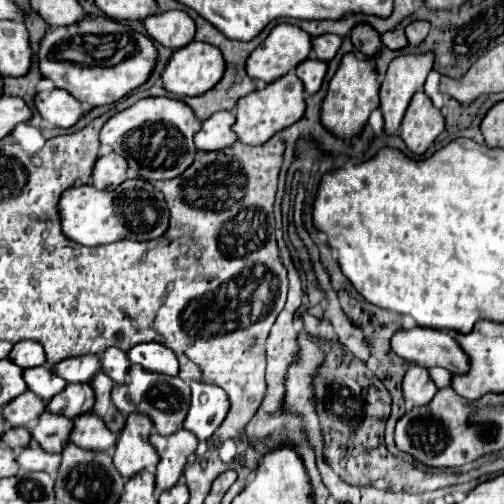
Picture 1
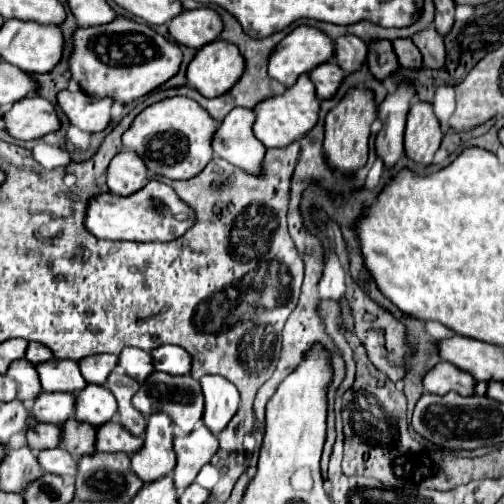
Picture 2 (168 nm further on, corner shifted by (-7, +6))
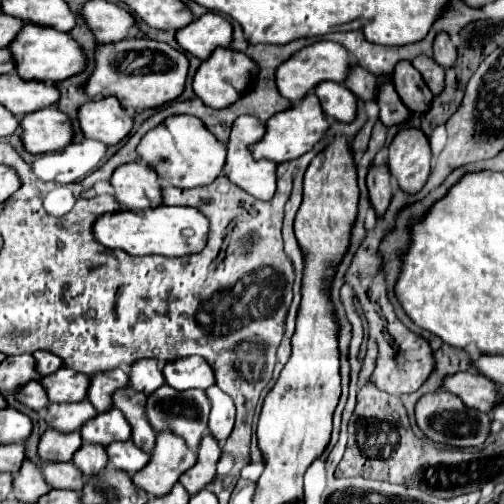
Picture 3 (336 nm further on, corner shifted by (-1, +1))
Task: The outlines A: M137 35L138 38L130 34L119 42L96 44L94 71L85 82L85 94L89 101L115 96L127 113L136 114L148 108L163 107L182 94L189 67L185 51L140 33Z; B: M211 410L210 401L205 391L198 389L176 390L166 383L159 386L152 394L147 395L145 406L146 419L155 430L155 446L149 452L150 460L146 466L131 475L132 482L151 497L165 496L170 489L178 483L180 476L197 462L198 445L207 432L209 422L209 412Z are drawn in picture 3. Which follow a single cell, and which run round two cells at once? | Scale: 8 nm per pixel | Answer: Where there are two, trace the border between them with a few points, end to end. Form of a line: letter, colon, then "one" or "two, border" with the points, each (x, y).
A: one
B: two, border (155, 432), (169, 429), (180, 436), (191, 449), (196, 451)

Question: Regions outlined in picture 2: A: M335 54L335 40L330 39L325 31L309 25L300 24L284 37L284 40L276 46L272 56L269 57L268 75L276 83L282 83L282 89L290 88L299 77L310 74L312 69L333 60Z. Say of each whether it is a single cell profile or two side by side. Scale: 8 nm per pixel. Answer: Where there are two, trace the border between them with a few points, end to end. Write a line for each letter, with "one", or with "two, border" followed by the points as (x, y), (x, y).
A: one

